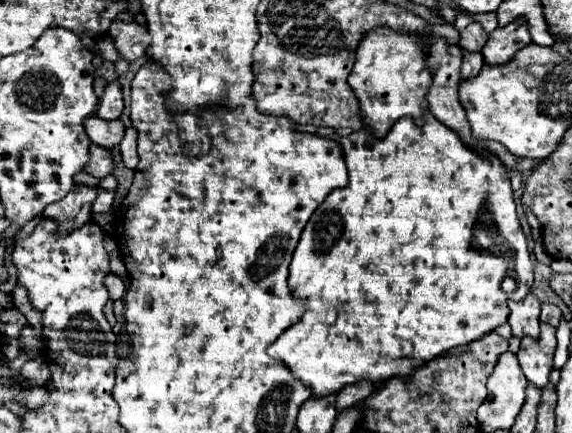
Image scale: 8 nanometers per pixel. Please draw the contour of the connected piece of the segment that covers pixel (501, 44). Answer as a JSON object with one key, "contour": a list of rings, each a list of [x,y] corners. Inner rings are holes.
{"contour":[[[514,19],[506,27],[498,27],[490,33],[488,43],[482,49],[488,65],[502,65],[514,57],[514,53],[530,43],[530,31],[526,19]]]}

